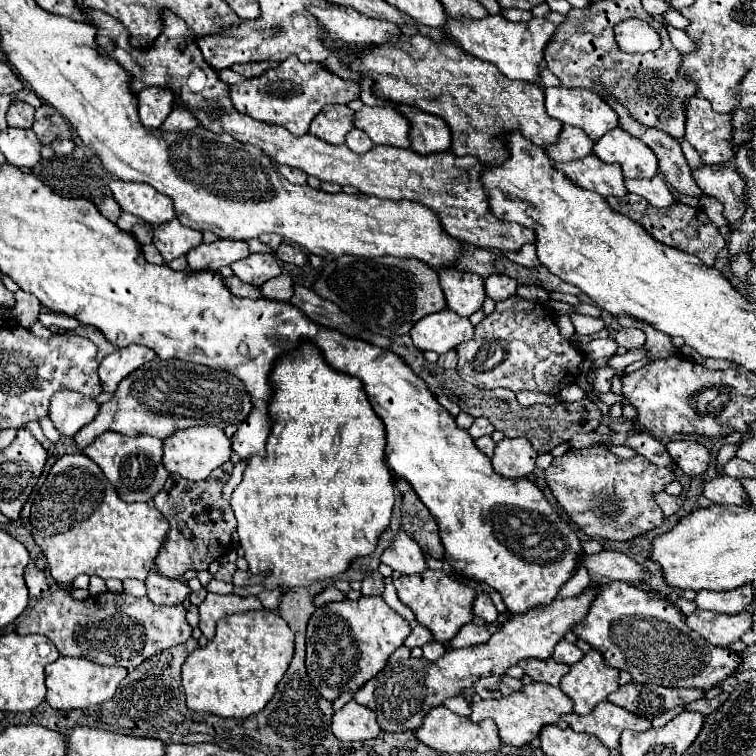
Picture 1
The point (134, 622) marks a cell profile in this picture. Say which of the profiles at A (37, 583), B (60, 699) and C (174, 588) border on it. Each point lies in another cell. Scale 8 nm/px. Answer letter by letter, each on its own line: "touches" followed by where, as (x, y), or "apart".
A: touches (43, 596)
B: touches (95, 662)
C: touches (161, 604)

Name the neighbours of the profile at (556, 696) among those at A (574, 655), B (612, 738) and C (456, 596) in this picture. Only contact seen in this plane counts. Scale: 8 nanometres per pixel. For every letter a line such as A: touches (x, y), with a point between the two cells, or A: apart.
A: apart
B: touches (564, 715)
C: apart

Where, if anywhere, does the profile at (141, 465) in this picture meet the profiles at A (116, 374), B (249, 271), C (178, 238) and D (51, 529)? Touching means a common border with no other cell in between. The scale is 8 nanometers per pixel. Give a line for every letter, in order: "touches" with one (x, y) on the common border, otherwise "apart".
A: apart
B: apart
C: apart
D: touches (111, 482)

